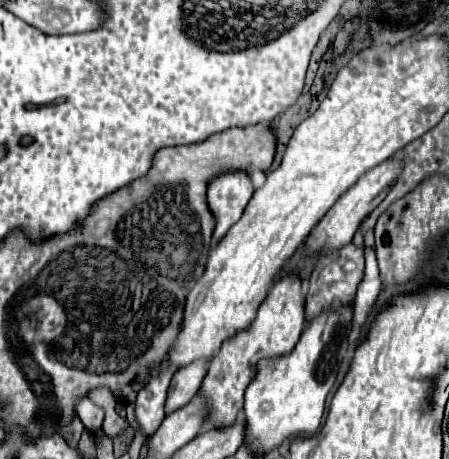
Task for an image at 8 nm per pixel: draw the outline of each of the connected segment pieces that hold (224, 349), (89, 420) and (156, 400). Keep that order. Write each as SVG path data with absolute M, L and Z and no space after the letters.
M289 274L289 276L273 282L273 286L267 292L265 300L257 308L255 320L245 330L239 330L233 338L227 338L225 344L221 346L219 354L215 354L209 360L209 370L207 370L207 376L205 376L203 386L201 386L201 392L207 396L207 422L209 422L209 426L229 426L229 424L233 424L237 420L239 412L243 410L243 392L245 392L247 384L255 378L257 362L261 358L275 358L275 356L281 356L281 354L289 352L293 348L293 344L297 344L297 340L301 336L301 330L303 330L303 324L305 324L303 282L301 282L299 276Z
M85 398L85 400L81 400L81 402L77 404L77 414L79 414L79 418L81 418L81 422L85 424L87 430L101 428L101 424L103 424L103 416L105 416L103 408L95 406L89 398Z
M165 362L159 370L157 376L153 376L147 384L145 390L141 390L141 394L137 396L135 402L135 414L137 420L143 428L143 432L149 436L157 430L157 426L163 422L165 418L165 400L167 400L167 388L171 384L171 376L175 374L173 366L169 362Z

